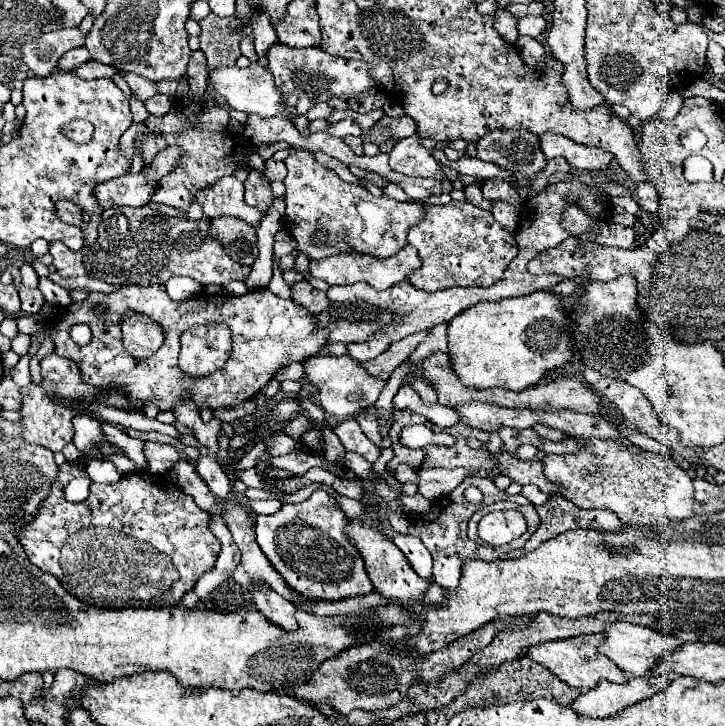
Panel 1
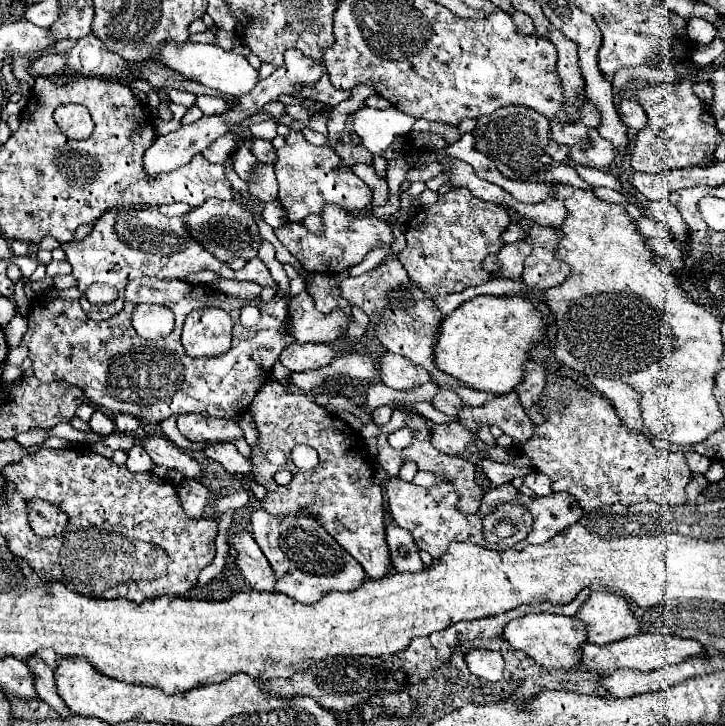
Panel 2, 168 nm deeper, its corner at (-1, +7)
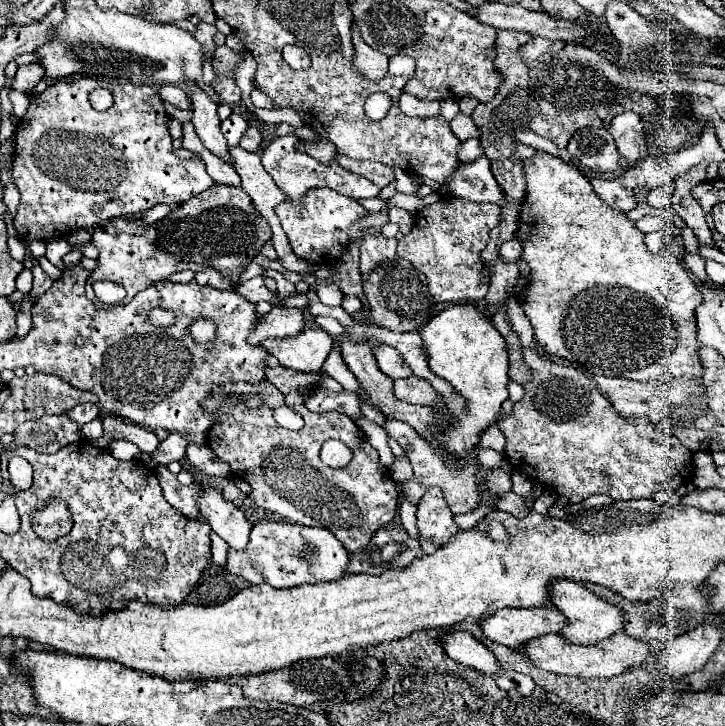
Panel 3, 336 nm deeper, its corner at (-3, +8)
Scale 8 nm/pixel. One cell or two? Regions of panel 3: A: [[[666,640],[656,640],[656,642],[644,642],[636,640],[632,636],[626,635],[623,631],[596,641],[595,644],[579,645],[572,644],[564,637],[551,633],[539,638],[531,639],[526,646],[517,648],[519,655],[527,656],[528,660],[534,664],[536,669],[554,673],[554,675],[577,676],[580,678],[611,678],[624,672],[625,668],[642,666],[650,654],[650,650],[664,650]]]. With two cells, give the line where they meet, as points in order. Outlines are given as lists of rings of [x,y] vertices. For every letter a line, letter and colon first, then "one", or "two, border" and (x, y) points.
A: one

